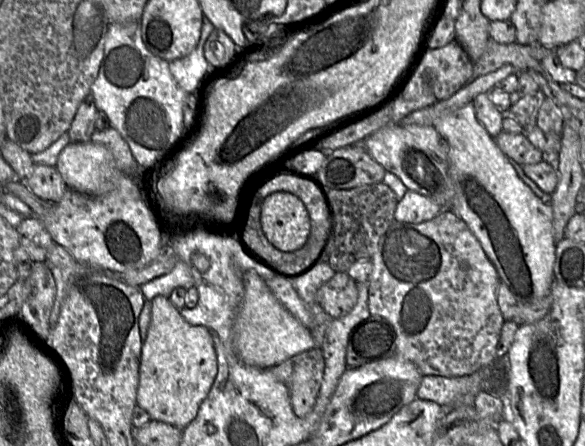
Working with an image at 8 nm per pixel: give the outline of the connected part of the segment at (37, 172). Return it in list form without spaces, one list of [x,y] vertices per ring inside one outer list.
[[[34,164],[26,183],[36,196],[49,203],[59,202],[68,188],[55,166],[43,164]]]

